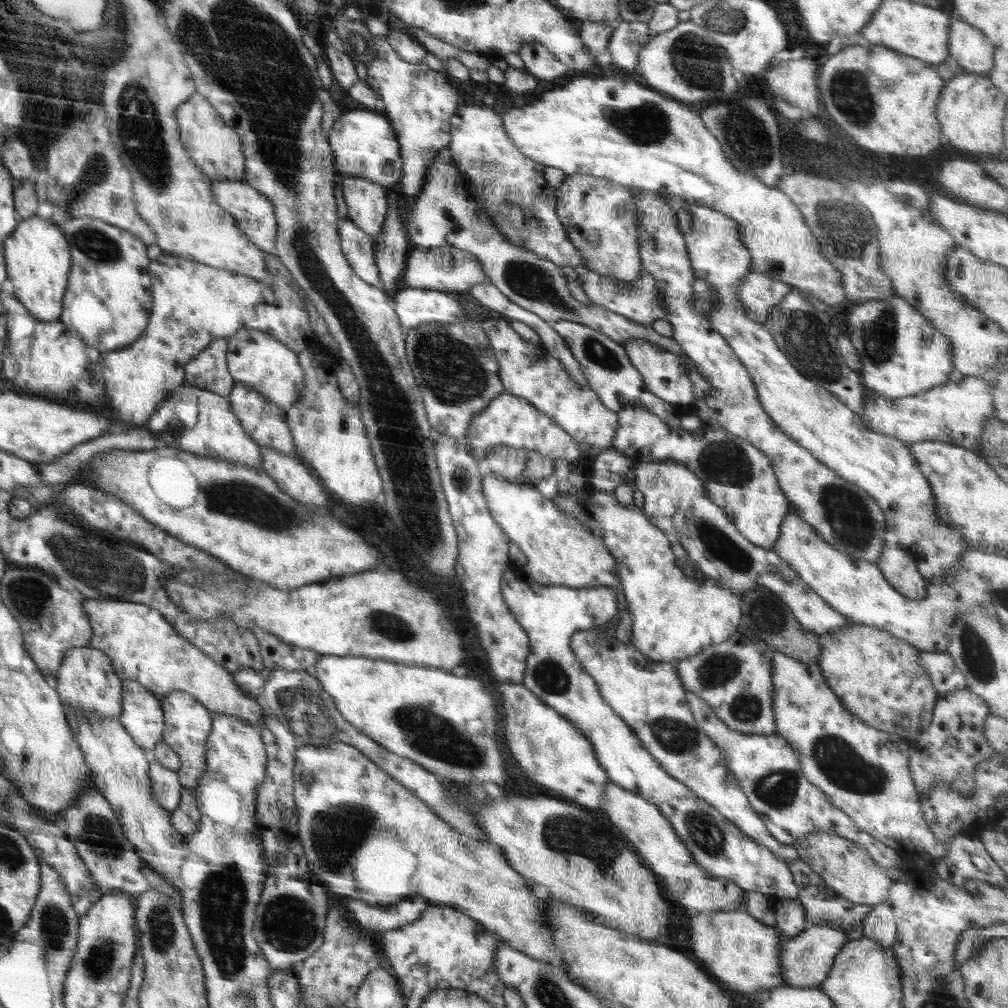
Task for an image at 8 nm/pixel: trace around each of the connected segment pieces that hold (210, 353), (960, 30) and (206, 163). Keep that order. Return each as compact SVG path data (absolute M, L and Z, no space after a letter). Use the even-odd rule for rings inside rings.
M216 337L207 346L186 363L184 380L190 385L229 397L235 382L227 369L227 340Z
M951 14L948 16L951 18L950 36L948 36L948 50L950 56L956 60L965 71L978 73L978 76L987 76L992 66L994 66L994 50L996 46L993 44L992 40L984 36L984 33L980 32L978 28L965 24L960 18L952 17Z
M194 93L176 110L175 116L180 129L180 143L207 177L212 181L243 179L246 172L246 159L242 153L242 141L234 129L216 113L206 97Z

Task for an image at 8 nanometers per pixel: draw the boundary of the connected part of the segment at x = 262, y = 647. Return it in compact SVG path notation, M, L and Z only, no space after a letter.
M254 627L251 634L258 637L259 653L263 660L263 666L270 669L278 665L288 670L310 671L314 662L318 662L318 658L322 655L310 649L284 643L280 637L258 627Z

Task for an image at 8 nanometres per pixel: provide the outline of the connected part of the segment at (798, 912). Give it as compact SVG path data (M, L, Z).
M798 899L780 900L776 906L773 925L784 938L801 934L806 929L806 916L802 903Z

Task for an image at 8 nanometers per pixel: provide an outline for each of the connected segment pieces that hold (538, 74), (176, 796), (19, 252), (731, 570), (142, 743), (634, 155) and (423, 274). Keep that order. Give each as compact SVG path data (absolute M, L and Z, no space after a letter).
M540 43L522 45L517 52L524 61L524 70L536 78L552 80L558 76L568 76L571 70L562 64L545 46Z
M150 759L150 786L154 790L155 800L162 808L172 811L181 800L183 786L174 770L162 767L162 764Z
M38 215L28 217L4 241L9 288L36 319L51 321L60 318L64 292L72 266L70 245L56 223Z
M674 461L639 464L635 468L632 486L644 494L642 511L651 524L662 530L668 539L680 542L688 560L695 568L700 568L702 574L740 595L756 586L768 586L788 606L798 623L817 635L836 632L836 629L852 623L848 617L831 608L776 552L756 546L744 538L723 508L712 502L704 482L688 468Z
M136 680L122 683L123 713L118 719L136 744L151 753L158 742L163 742L164 710L160 698Z
M584 76L544 94L530 106L502 114L502 123L508 138L526 157L544 166L560 168L566 175L604 177L625 187L669 193L732 217L740 225L739 238L750 251L754 271L809 293L825 306L846 302L840 271L820 253L820 241L813 236L796 204L781 190L760 182L752 172L736 170L696 110L690 112L686 106L647 85L644 88L636 82L622 82L620 78Z
M421 247L407 255L407 264L400 283L404 287L427 288L456 294L466 292L476 286L489 282L480 261L472 253L456 247Z

